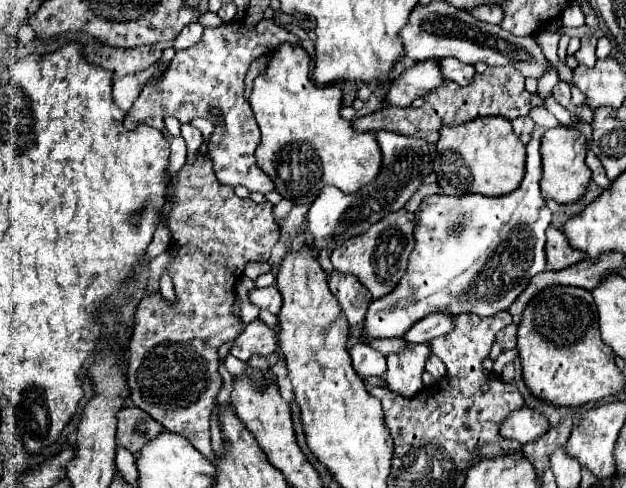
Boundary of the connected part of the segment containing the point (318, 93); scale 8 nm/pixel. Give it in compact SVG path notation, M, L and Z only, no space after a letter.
M281 44L273 54L271 62L255 80L253 94L249 104L255 112L255 120L261 128L261 144L257 148L257 164L271 176L277 186L277 192L295 202L311 204L323 186L335 184L345 194L355 194L361 186L367 186L381 172L381 148L373 132L359 134L351 128L349 120L343 120L339 114L341 108L341 90L339 86L317 86L311 78L311 58L301 46Z

